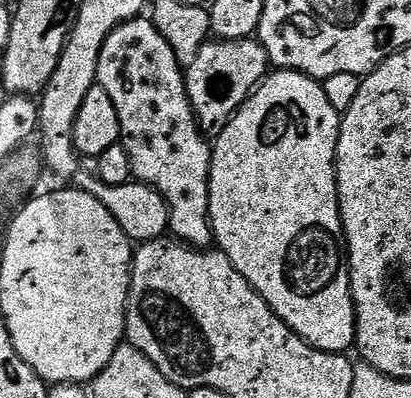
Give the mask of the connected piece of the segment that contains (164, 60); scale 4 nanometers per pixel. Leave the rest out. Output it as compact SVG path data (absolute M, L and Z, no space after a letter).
M136 18L117 26L109 38L105 38L105 46L101 50L101 58L97 62L97 82L113 98L113 106L117 106L117 118L121 122L121 143L124 150L131 159L131 171L134 179L140 184L148 184L151 188L156 188L165 198L165 202L171 211L170 235L174 239L190 246L196 250L207 250L212 247L213 233L211 231L211 211L209 210L209 178L211 177L211 149L208 137L199 129L199 118L195 115L195 110L191 105L191 99L187 93L187 82L185 79L185 68L177 62L177 58L169 42L165 40L157 30L157 26L149 18Z

